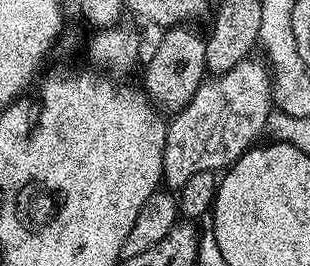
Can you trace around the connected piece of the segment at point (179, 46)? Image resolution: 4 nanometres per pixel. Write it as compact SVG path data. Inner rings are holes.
M174 26L166 28L160 33L161 41L153 52L153 57L145 64L145 84L143 91L158 109L165 114L176 114L191 102L195 96L195 90L204 84L207 79L205 66L205 42L206 37L197 33L193 26Z

